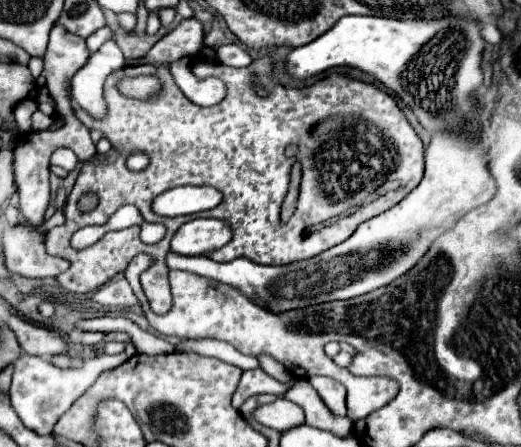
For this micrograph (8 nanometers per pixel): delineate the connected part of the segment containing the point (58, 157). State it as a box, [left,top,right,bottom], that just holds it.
[50,148,78,172]

